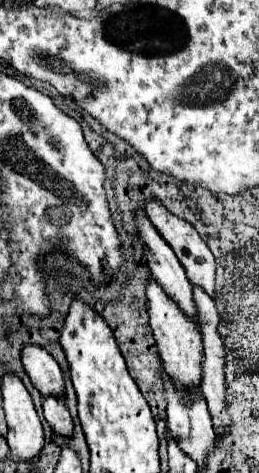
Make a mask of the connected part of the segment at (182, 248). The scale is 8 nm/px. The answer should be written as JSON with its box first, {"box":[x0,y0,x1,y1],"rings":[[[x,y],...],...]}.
{"box":[146,199,216,295],"rings":[[[146,199],[146,213],[148,213],[152,225],[158,229],[158,233],[164,237],[164,241],[172,247],[172,251],[180,259],[182,267],[186,269],[186,275],[188,275],[190,283],[192,285],[200,285],[204,291],[208,291],[212,295],[214,293],[214,271],[216,271],[216,263],[214,263],[214,255],[210,253],[208,245],[202,241],[202,237],[198,235],[198,231],[188,221],[180,219],[172,211],[168,211],[156,199]]]}

